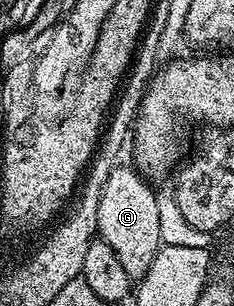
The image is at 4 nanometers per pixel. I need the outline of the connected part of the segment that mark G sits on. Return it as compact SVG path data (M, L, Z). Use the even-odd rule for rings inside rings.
M116 166L101 192L101 204L97 204L97 234L113 252L117 252L117 260L121 260L132 280L141 280L149 272L153 256L157 256L161 245L158 200L156 191L147 187L150 185L143 175L127 166Z

